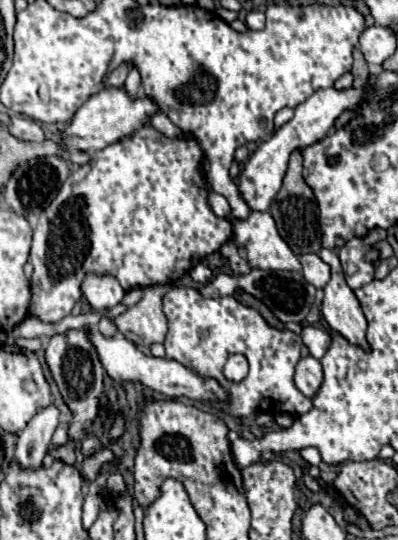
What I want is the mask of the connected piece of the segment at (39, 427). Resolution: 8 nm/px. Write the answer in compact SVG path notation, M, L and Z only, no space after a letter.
M48 406L40 414L36 414L28 426L18 436L16 446L16 464L20 468L40 468L46 452L50 450L52 434L58 426L58 410L54 406Z

